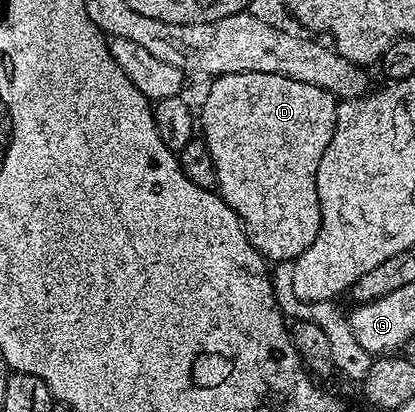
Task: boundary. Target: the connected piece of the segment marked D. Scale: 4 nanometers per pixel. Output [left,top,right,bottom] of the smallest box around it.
[200,74,339,262]

